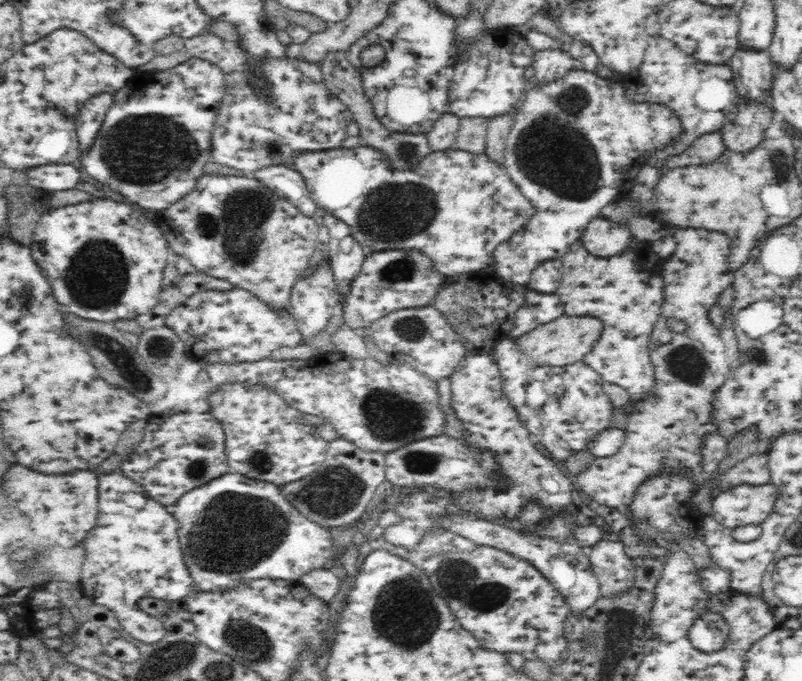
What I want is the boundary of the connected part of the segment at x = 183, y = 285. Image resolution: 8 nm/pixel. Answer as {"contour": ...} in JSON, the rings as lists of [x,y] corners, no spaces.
{"contour":[[[180,258],[173,266],[178,269],[179,276],[182,276],[182,280],[178,280],[178,286],[184,296],[189,297],[207,290],[229,291],[228,288],[235,287],[233,284],[228,284],[227,280],[220,280],[198,271],[189,260],[184,260],[184,258]]]}

